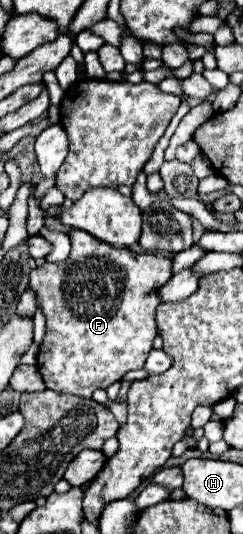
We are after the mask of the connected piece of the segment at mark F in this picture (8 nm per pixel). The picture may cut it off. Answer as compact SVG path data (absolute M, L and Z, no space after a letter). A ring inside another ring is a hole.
M75 228L69 230L69 240L71 254L67 260L59 264L47 262L31 270L29 288L35 292L37 308L47 320L37 368L49 390L91 398L97 388L109 388L127 372L145 366L153 338L157 336L155 308L161 304L157 290L173 276L173 260L155 254L137 254L129 248L111 248L111 244L99 244L99 240Z

